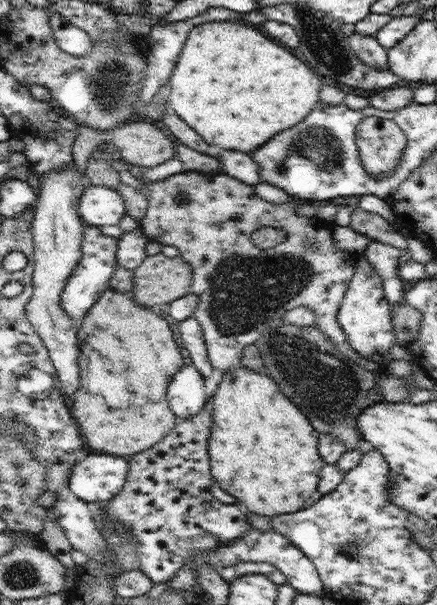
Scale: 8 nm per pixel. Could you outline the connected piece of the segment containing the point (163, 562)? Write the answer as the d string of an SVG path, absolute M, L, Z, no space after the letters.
M207 399L204 404L204 408L200 410L200 413L189 418L178 418L175 426L169 431L169 434L158 442L156 445L151 446L148 450L145 450L139 454L135 454L133 457L128 458L129 472L127 473L126 483L124 489L116 494L106 505L93 506L93 517L97 520L104 518L110 518L114 522L120 522L124 524L132 536L136 538L136 554L140 560L140 569L154 582L154 583L167 583L168 580L179 570L185 563L188 563L195 555L198 555L201 551L209 551L212 553L215 547L224 545L225 543L233 542L237 537L242 537L249 528L249 522L247 521L246 510L239 504L226 504L211 495L211 484L213 484L214 478L210 473L210 459L208 456L208 440L210 437L210 430L212 425L212 399Z

